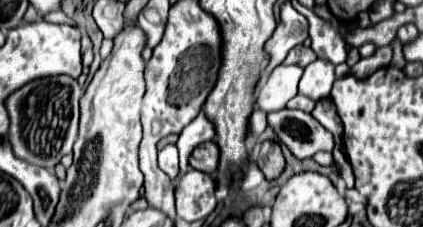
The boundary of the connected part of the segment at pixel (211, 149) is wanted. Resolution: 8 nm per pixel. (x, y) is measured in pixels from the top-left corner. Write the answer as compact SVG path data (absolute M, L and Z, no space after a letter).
M205 142L201 146L197 146L191 154L189 164L195 170L201 170L205 174L213 174L219 168L219 148L215 142Z

